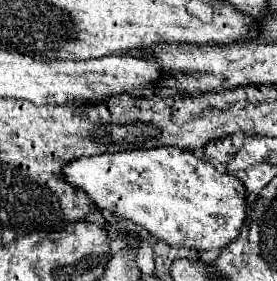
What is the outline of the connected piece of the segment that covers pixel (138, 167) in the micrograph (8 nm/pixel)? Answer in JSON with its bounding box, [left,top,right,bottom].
[64,147,248,251]

